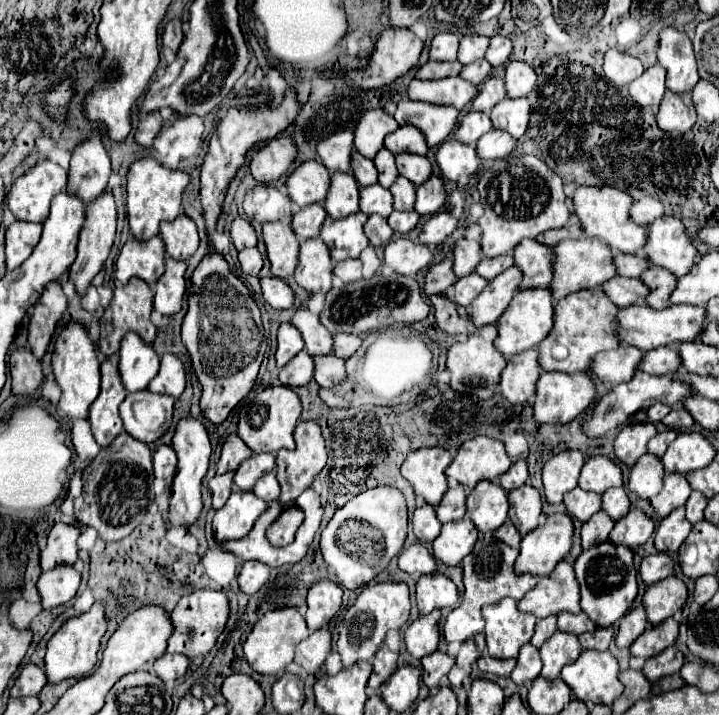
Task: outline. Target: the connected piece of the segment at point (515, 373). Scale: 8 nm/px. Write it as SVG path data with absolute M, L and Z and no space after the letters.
M529 349L527 353L519 353L519 357L511 357L499 381L503 397L513 405L527 403L535 395L535 385L539 375L541 375L541 367L537 363L535 349Z

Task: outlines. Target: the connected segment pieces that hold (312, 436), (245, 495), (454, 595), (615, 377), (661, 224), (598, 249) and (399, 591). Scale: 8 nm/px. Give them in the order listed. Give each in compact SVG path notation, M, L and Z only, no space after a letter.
M315 421L297 423L295 441L295 451L283 449L277 455L275 473L281 485L281 503L285 499L297 499L327 463L325 439Z
M233 489L225 507L219 509L213 517L215 539L219 543L243 539L253 529L255 521L267 511L267 507L269 503L255 497L255 493Z
M431 573L423 575L417 581L417 607L419 613L431 613L433 609L445 609L445 607L455 607L459 601L457 585L441 573Z
M619 345L619 349L599 353L595 361L591 361L589 371L595 377L599 377L607 387L613 387L623 381L629 381L635 375L641 357L643 357L643 351L631 345Z
M663 215L649 225L643 251L651 265L663 267L675 277L689 273L697 257L697 249L683 223L671 215Z
M581 237L581 239L575 239L575 241L559 241L555 247L553 247L553 255L555 255L555 261L553 261L553 279L551 279L551 295L555 301L567 297L569 293L575 293L579 289L595 289L599 287L601 283L609 281L611 277L615 277L615 265L613 265L613 253L611 249L599 241L599 239L593 239L593 237Z
M375 583L365 587L355 599L353 607L345 613L343 627L337 639L337 649L341 653L343 667L355 665L359 659L371 659L379 645L385 641L385 633L389 629L401 629L409 619L411 599L409 587L405 583Z

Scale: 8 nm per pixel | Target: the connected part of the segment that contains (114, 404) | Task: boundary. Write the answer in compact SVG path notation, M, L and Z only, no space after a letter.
M111 355L101 363L101 393L89 409L91 433L99 447L111 445L111 441L123 431L123 421L119 417L119 405L127 391L119 379L119 355Z

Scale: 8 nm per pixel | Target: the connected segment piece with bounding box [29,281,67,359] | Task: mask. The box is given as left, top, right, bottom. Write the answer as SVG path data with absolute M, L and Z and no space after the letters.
M51 281L43 291L43 297L33 305L33 315L29 319L29 347L35 357L43 357L49 341L55 333L57 321L67 309L67 297L57 281Z

